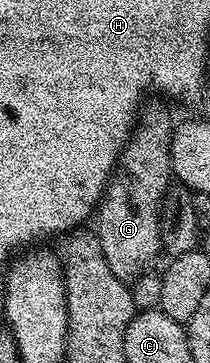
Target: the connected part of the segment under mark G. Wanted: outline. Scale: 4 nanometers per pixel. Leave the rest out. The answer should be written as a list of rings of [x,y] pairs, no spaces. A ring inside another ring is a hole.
[[[149,103],[139,113],[138,123],[133,127],[128,143],[120,151],[119,161],[112,173],[112,178],[104,189],[104,195],[95,213],[94,231],[102,246],[102,254],[106,254],[106,263],[114,270],[114,278],[125,282],[135,282],[139,276],[145,275],[156,255],[161,255],[160,230],[162,227],[160,203],[168,192],[168,183],[173,183],[172,163],[170,162],[170,142],[174,120],[168,117],[168,112],[160,104]]]

